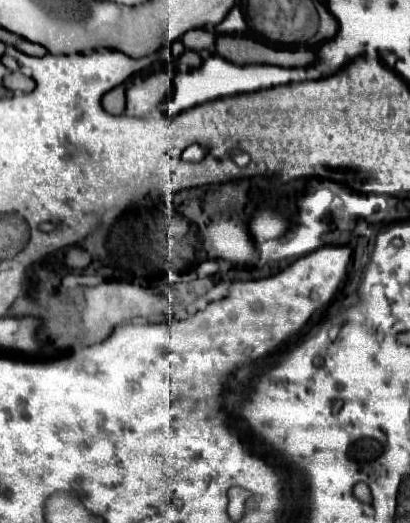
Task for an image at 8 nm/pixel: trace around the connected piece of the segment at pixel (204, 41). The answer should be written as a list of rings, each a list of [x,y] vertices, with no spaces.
[[[190,30],[182,36],[182,44],[186,50],[194,50],[194,52],[202,52],[202,50],[208,50],[212,48],[216,36],[212,32],[206,32],[206,30]]]

